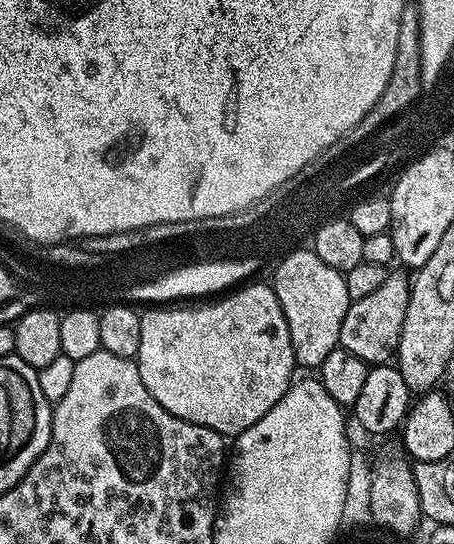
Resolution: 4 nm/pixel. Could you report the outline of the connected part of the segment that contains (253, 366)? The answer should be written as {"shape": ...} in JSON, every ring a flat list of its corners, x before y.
{"shape":[[246,283,244,286,222,295,212,302,202,303,201,305,205,304,202,308,153,306,148,309,150,312,147,312,147,310,141,312,139,350,135,359,139,370,139,378,143,378,143,386,147,386,147,390,151,390,151,398,155,398,155,402,159,402,159,406,163,406,163,410,167,410,175,418,183,418,192,424,207,426,223,438,236,438,243,430,247,430,247,426,255,426,255,422,259,422,259,418,263,418,263,414,267,414,267,410,271,410,271,406,275,406,275,402,279,402,279,398,283,398,283,394,295,380,295,375,293,376,295,361,291,350,291,334,287,330,287,318,283,318,283,306,279,306,279,298,273,287,268,283,253,283]]}

